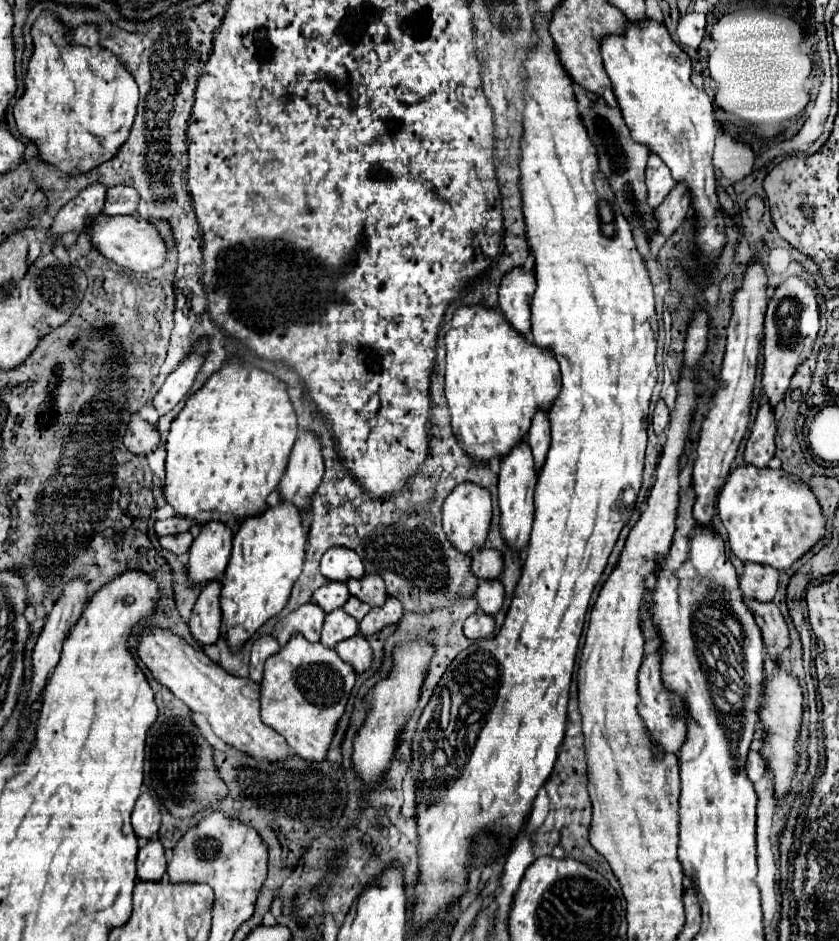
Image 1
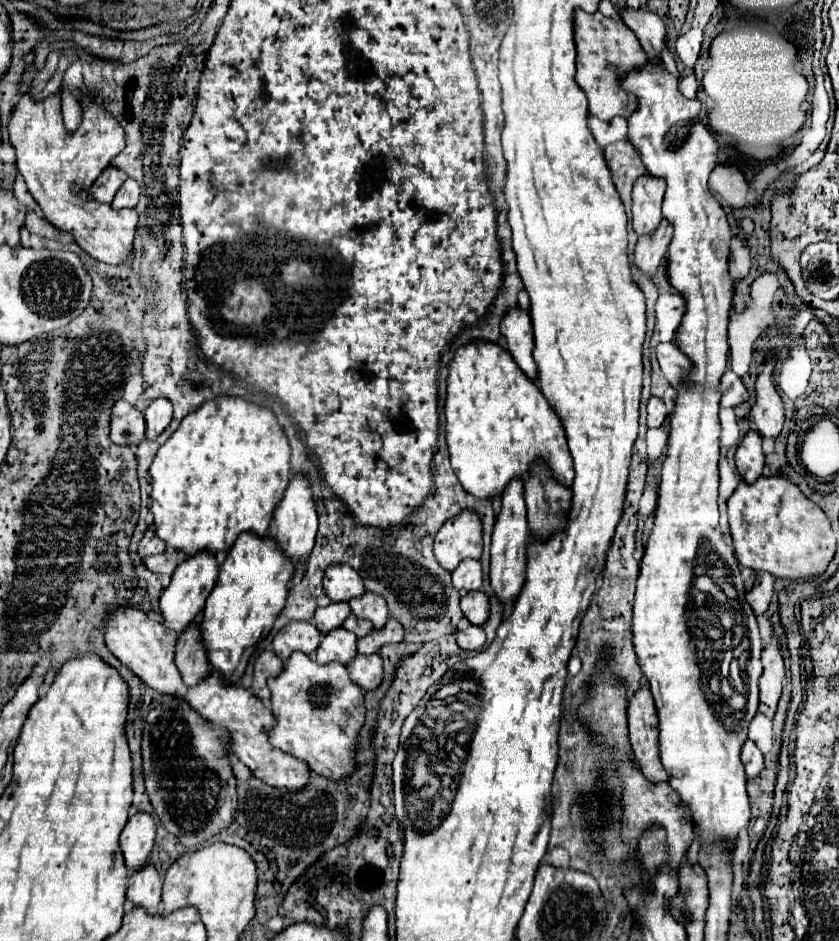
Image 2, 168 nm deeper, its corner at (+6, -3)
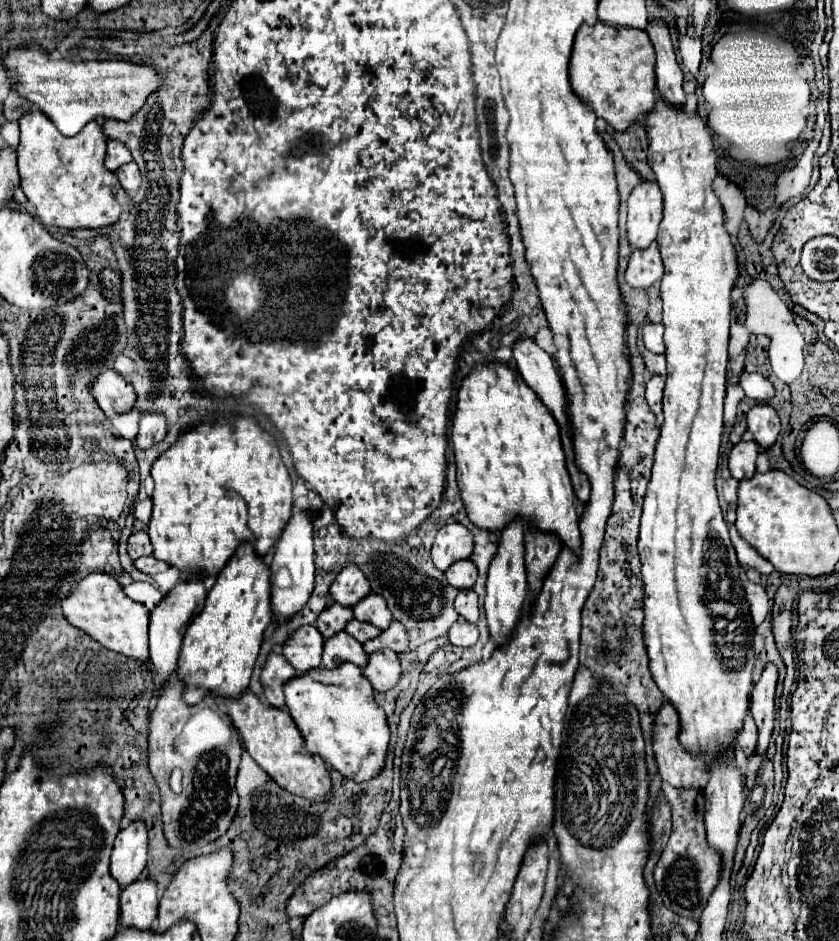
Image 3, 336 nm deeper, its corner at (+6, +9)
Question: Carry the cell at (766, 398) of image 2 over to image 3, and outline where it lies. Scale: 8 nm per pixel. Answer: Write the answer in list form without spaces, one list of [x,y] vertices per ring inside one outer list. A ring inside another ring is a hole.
[[[758,403],[748,411],[748,431],[752,431],[754,441],[768,449],[774,445],[778,433],[780,433],[780,417],[776,409],[768,403]]]

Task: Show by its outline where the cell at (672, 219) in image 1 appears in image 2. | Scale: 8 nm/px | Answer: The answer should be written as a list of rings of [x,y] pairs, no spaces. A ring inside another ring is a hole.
[[[666,221],[660,223],[658,231],[654,231],[654,237],[640,237],[634,249],[634,265],[646,275],[654,277],[656,269],[666,257],[666,249],[672,241],[672,229],[666,225]]]

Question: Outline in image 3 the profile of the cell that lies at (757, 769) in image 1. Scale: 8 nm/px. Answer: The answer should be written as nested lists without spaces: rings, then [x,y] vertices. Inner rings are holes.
[[[748,715],[744,719],[744,727],[738,735],[738,749],[742,749],[746,755],[752,755],[754,749],[756,749],[756,741],[758,741],[758,729],[754,725],[752,715]]]

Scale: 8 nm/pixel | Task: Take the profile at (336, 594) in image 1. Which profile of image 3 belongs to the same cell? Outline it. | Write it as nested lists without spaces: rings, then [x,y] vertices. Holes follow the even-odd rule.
[[[330,605],[326,607],[320,615],[318,615],[318,621],[316,621],[316,627],[318,631],[324,635],[324,637],[332,637],[334,633],[342,631],[346,627],[346,623],[352,619],[352,609],[350,607],[344,607],[344,605]]]

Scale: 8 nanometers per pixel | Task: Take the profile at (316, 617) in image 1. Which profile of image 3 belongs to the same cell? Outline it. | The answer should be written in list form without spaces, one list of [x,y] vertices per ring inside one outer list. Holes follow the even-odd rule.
[[[302,625],[288,637],[288,641],[282,647],[282,655],[296,671],[304,673],[322,665],[322,641],[324,639],[314,625]]]

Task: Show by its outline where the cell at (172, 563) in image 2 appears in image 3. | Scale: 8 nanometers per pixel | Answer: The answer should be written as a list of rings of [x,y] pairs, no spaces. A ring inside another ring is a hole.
[[[154,555],[140,557],[140,559],[136,559],[136,561],[134,561],[134,565],[136,565],[140,571],[146,571],[146,573],[150,573],[150,575],[156,575],[156,573],[160,573],[160,571],[166,571],[166,569],[168,569],[166,561],[158,561]]]

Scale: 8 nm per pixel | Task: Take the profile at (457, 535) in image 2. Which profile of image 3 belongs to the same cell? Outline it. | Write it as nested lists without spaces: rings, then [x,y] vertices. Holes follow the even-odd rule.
[[[454,523],[442,527],[432,545],[432,561],[440,571],[446,571],[452,563],[468,559],[474,549],[474,535],[462,525]]]

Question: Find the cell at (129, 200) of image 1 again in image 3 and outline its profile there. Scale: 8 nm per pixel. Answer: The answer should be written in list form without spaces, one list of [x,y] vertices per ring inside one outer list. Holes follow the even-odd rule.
[[[134,161],[128,163],[128,165],[124,165],[122,169],[118,169],[116,175],[118,175],[120,185],[126,189],[128,195],[134,195],[134,193],[138,191],[138,185],[140,185],[140,171],[138,171],[138,165],[134,165]]]

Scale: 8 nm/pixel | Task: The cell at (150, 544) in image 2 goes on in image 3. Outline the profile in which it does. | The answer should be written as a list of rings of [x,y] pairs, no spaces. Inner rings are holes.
[[[138,531],[138,533],[130,535],[128,553],[130,553],[132,559],[138,559],[142,555],[150,555],[152,553],[152,543],[150,543],[150,537],[148,537],[146,531]]]

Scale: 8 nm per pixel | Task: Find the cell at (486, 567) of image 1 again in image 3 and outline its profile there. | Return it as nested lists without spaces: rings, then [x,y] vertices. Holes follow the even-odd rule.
[[[462,559],[462,561],[448,567],[446,577],[448,577],[448,583],[454,585],[456,589],[468,589],[476,583],[478,569],[472,559]]]

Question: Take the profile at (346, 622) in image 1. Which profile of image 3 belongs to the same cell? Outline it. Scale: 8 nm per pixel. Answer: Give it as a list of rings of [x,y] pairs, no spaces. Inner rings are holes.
[[[336,633],[334,637],[324,641],[324,653],[322,653],[322,665],[326,669],[338,667],[342,661],[350,661],[358,667],[364,667],[368,661],[368,655],[362,649],[362,643],[354,641],[350,633]]]

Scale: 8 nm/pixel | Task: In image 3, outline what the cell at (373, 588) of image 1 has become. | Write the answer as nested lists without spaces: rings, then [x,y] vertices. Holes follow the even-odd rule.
[[[370,593],[366,595],[362,601],[358,601],[358,605],[352,607],[354,609],[354,617],[358,621],[366,621],[372,623],[380,629],[386,629],[392,621],[392,613],[388,611],[386,599],[378,597],[378,593]]]

